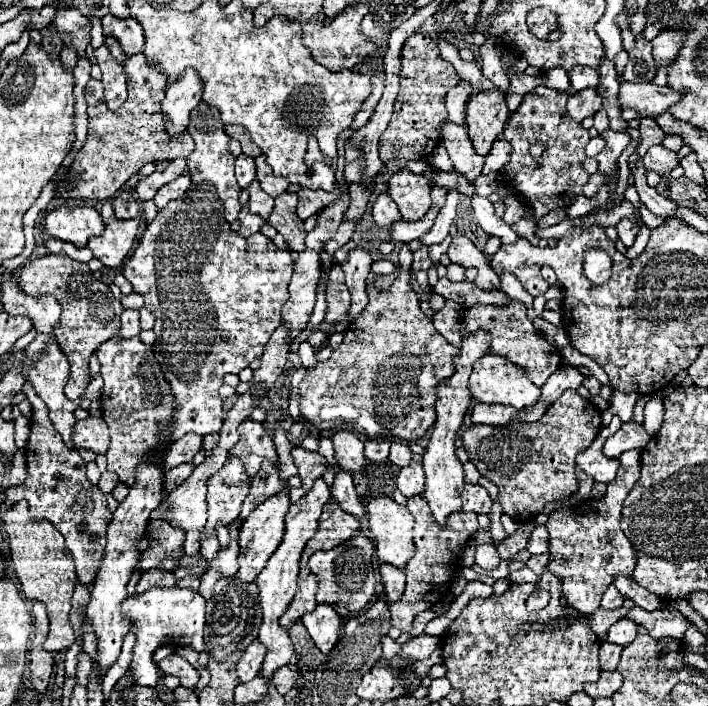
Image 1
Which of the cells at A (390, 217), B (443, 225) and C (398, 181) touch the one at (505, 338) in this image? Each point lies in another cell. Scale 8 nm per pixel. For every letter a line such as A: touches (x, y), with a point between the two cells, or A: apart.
A: apart
B: apart
C: apart

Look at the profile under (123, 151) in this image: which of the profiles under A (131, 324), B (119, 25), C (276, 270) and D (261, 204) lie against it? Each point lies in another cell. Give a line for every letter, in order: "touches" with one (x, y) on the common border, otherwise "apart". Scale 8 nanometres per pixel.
A: apart
B: touches (134, 54)
C: touches (193, 142)
D: apart

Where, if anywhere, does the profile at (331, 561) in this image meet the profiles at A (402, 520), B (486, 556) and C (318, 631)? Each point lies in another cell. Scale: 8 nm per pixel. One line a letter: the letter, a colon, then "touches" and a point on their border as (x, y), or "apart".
A: touches (374, 544)
B: apart
C: touches (326, 603)

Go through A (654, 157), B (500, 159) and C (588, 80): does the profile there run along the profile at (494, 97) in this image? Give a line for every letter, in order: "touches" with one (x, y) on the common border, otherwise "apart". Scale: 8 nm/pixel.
A: apart
B: touches (491, 146)
C: apart

